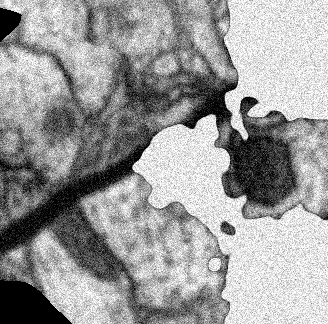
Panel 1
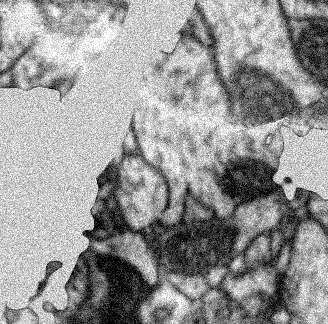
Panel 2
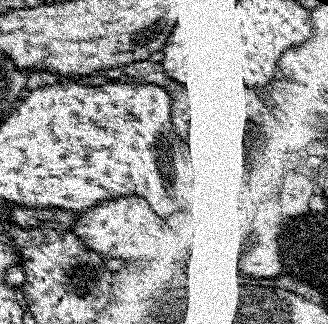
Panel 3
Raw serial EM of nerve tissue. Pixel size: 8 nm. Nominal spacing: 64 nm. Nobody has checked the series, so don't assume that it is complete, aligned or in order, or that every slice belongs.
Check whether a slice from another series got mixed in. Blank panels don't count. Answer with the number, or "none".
none

